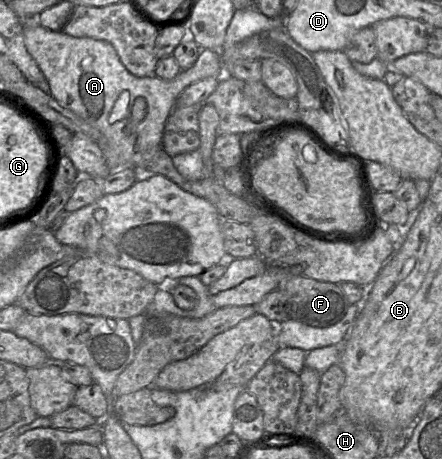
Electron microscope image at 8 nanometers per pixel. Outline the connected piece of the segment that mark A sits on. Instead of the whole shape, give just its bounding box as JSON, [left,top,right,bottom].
[21,17,223,171]

